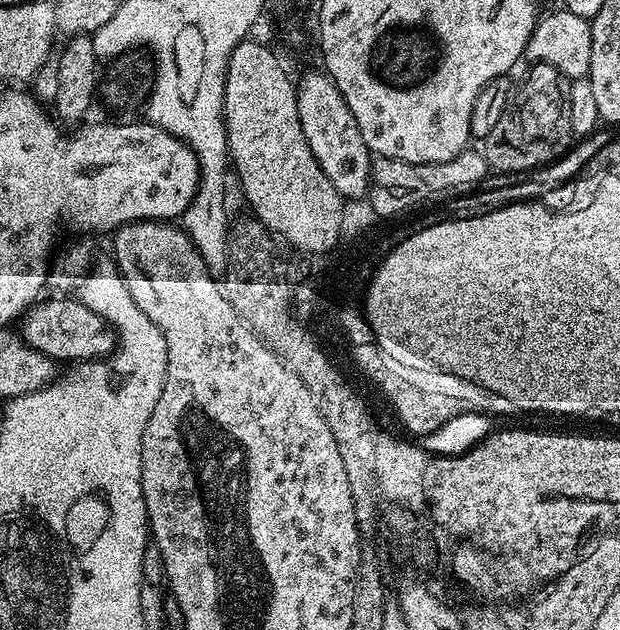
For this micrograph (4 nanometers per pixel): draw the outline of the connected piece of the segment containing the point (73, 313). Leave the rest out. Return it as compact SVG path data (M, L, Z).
M74 297L51 298L48 302L40 300L22 315L22 322L21 335L25 344L29 344L29 348L37 348L37 352L54 358L59 364L102 360L117 346L117 335L112 326Z

